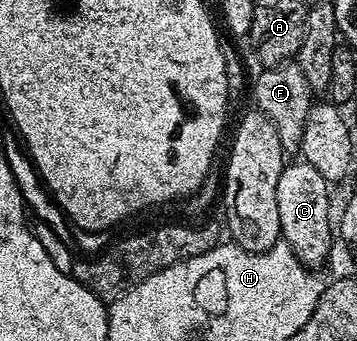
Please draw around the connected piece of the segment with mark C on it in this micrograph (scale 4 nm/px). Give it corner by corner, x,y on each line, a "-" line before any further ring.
303,162
285,163
278,178
278,222
283,243
294,250
294,254
308,268
319,269
319,264
332,252
334,240
334,212
328,197
330,182
314,170
314,166

